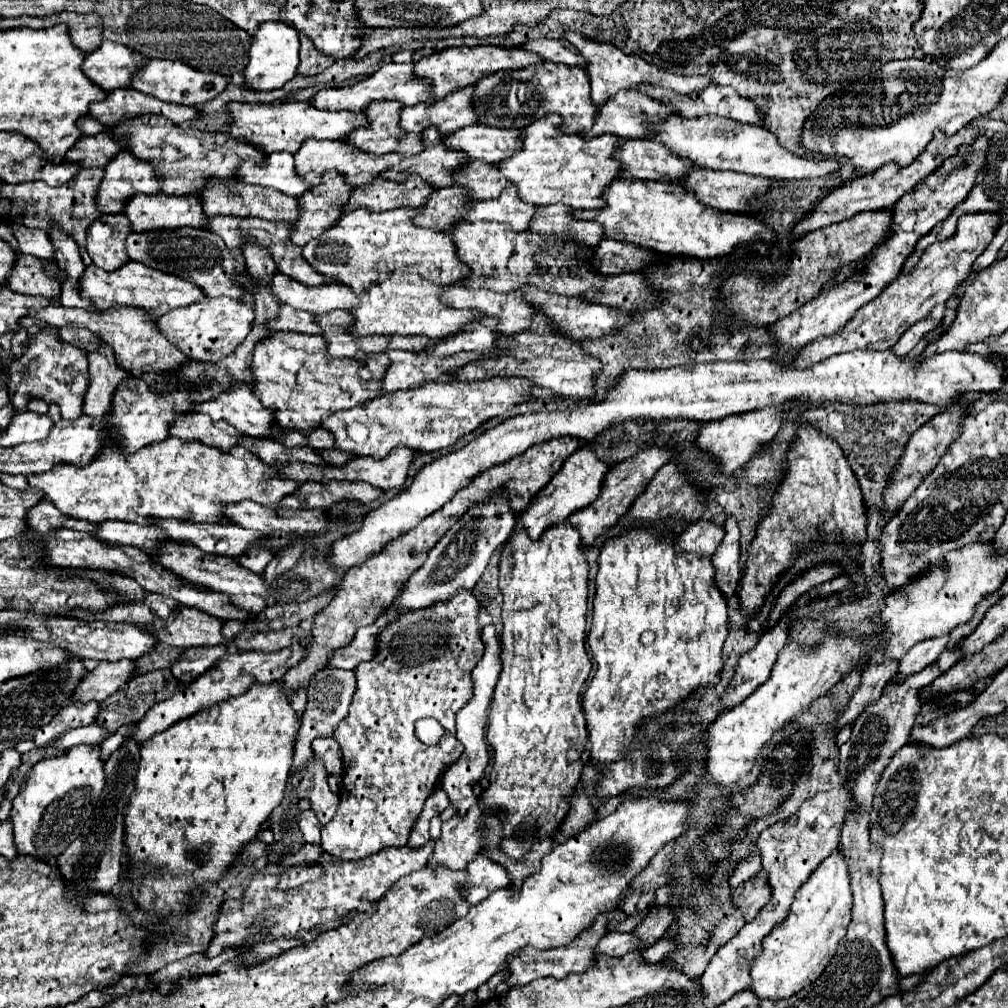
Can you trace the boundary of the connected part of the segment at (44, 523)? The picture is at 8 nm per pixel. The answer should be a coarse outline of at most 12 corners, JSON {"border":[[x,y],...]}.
{"border":[[51,502],[29,508],[27,526],[39,532],[61,528],[95,530],[95,524],[59,514]]}

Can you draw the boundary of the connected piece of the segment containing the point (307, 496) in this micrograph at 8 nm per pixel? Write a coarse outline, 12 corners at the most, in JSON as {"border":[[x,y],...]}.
{"border":[[303,482],[279,506],[329,508],[353,498],[363,504],[381,494],[363,482]]}

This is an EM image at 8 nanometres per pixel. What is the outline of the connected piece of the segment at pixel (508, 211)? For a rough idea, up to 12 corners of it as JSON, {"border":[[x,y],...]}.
{"border":[[515,186],[499,198],[471,200],[463,220],[497,220],[527,228],[535,206],[519,202]]}

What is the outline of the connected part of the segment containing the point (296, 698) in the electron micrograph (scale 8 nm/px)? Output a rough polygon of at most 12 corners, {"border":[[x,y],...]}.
{"border":[[300,688],[291,697],[291,706],[302,715],[307,704],[307,691]]}

